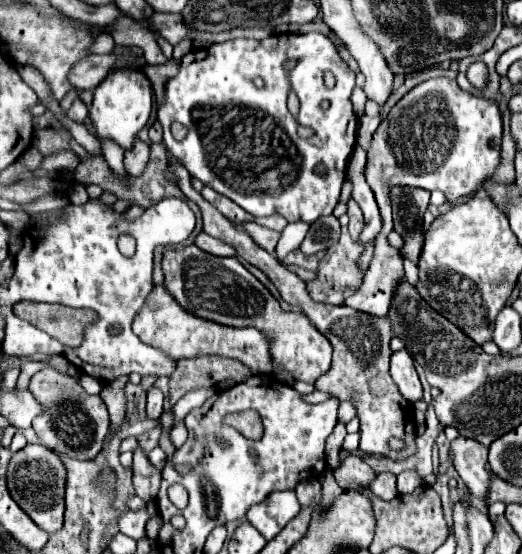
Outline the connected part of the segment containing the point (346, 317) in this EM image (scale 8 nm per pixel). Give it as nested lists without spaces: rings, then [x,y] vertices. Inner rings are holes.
[[[170,156],[170,168],[178,180],[180,190],[184,192],[186,198],[190,198],[192,202],[198,204],[198,208],[202,210],[202,218],[204,218],[204,232],[234,246],[238,256],[244,258],[246,262],[250,262],[252,266],[256,266],[258,270],[262,270],[270,282],[278,288],[282,300],[286,300],[292,306],[298,306],[308,318],[310,322],[330,340],[330,344],[334,346],[334,358],[332,358],[332,368],[320,376],[320,380],[316,380],[316,388],[322,392],[330,392],[334,394],[338,400],[350,400],[356,404],[356,412],[360,418],[360,450],[368,452],[368,454],[382,454],[394,460],[402,460],[414,454],[416,446],[414,446],[414,430],[416,430],[416,418],[414,418],[414,408],[408,400],[404,400],[404,396],[400,394],[398,386],[394,384],[390,372],[388,372],[388,362],[390,362],[390,324],[388,318],[376,318],[364,312],[358,312],[354,308],[348,306],[334,306],[334,304],[320,304],[314,302],[308,296],[306,284],[288,268],[284,268],[272,254],[268,254],[264,248],[260,248],[258,244],[254,244],[250,240],[250,236],[246,232],[242,232],[234,222],[230,222],[228,218],[224,218],[208,200],[202,198],[200,192],[196,192],[190,184],[192,176],[188,172],[184,172],[184,166]],[[390,438],[400,438],[404,442],[404,450],[392,450],[388,446]]]

